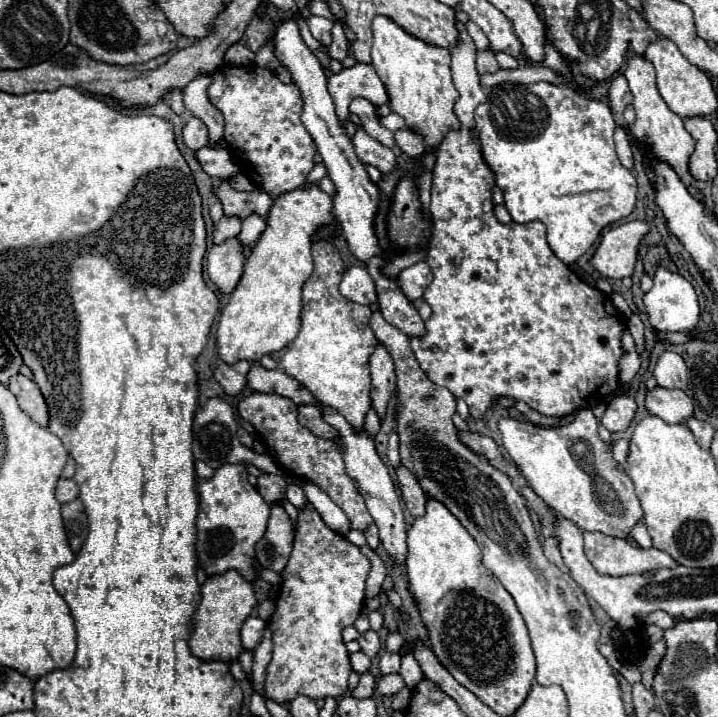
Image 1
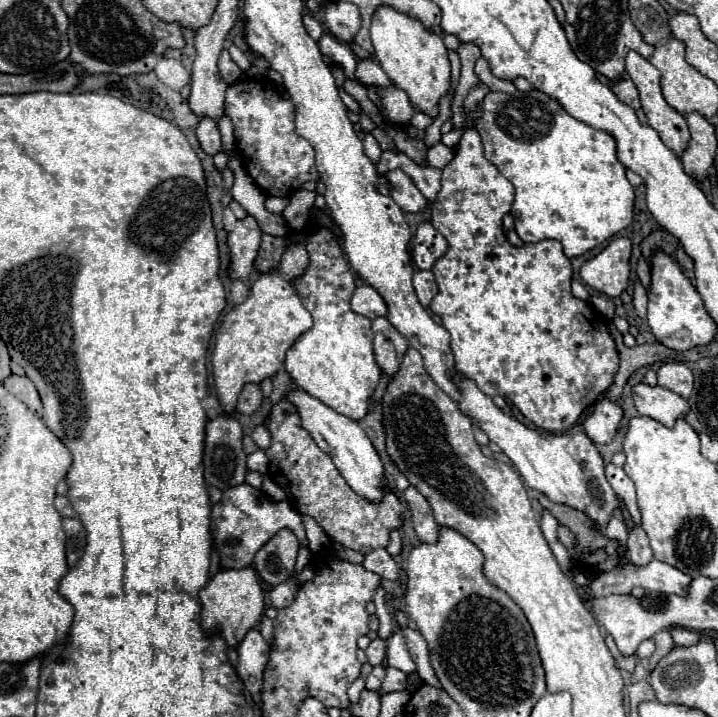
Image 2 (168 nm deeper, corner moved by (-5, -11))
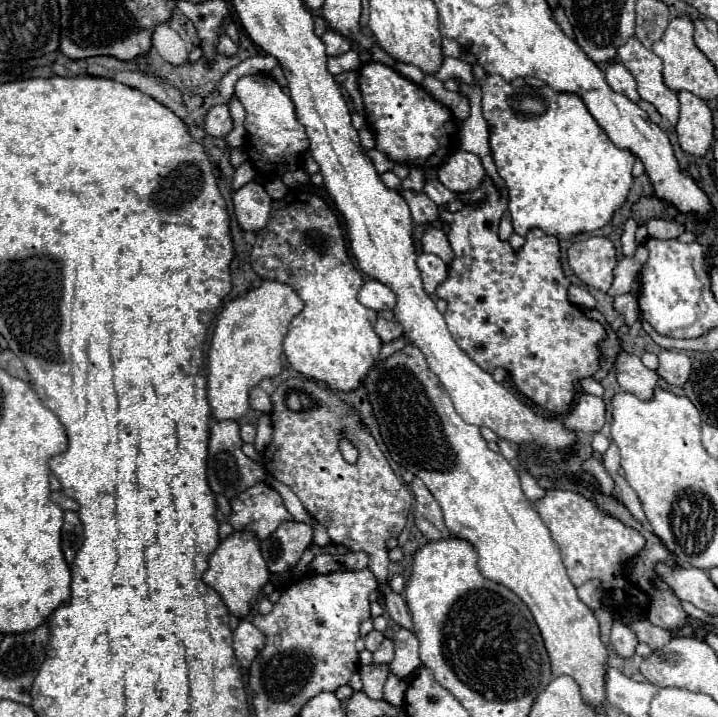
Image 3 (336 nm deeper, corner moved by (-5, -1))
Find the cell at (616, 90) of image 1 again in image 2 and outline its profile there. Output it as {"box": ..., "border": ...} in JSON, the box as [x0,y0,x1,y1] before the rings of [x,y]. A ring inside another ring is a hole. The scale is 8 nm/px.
{"box":[613,78,641,108],"border":[[[621,78],[621,80],[617,80],[615,84],[613,84],[613,92],[617,94],[617,98],[621,100],[621,102],[625,102],[627,106],[631,106],[631,108],[641,108],[641,102],[639,102],[639,92],[637,92],[637,88],[635,88],[635,84],[633,84],[633,80],[631,78]]]}

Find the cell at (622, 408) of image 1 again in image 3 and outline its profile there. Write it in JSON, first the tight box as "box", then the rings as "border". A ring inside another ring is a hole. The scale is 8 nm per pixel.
{"box":[557,394,605,432],"border":[[[581,394],[579,400],[573,404],[571,412],[567,416],[557,416],[557,420],[561,420],[569,430],[575,432],[601,432],[603,424],[605,424],[605,402],[603,398],[591,396],[591,394]]]}

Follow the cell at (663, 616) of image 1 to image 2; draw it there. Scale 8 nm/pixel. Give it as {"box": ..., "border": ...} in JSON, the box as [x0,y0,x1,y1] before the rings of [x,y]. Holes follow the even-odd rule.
{"box":[671,628,701,646],"border":[[[673,628],[671,630],[673,640],[677,646],[693,646],[701,640],[701,634],[695,630],[687,630],[687,628]]]}

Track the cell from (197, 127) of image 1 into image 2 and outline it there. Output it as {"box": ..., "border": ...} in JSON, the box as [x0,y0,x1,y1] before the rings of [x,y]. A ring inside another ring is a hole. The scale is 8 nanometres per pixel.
{"box":[197,118,221,154],"border":[[[203,118],[197,126],[197,138],[201,142],[201,148],[207,154],[217,154],[221,150],[221,134],[217,128],[217,122],[213,118]]]}

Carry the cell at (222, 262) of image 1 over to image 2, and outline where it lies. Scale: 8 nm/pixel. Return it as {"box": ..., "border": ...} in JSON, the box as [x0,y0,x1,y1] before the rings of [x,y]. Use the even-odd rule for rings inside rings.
{"box":[229,216,261,280],"border":[[[245,216],[237,220],[235,228],[229,232],[229,250],[231,250],[231,278],[233,280],[247,280],[253,268],[253,260],[257,256],[261,244],[261,228],[253,216]]]}

